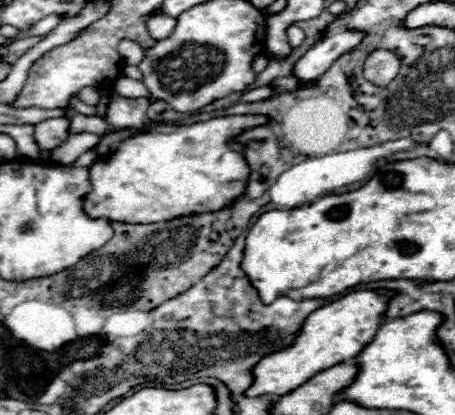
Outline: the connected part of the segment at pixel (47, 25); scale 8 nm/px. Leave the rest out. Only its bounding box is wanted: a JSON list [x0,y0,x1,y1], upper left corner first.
[18,17,62,39]

